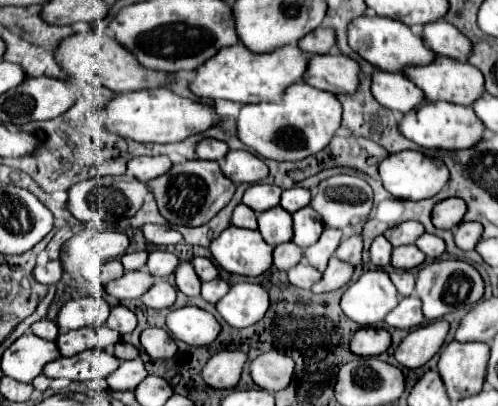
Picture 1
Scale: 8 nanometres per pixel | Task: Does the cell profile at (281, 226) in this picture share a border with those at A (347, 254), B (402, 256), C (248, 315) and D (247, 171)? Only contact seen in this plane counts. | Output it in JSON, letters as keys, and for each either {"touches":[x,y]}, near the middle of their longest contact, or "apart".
{"A":"apart","B":"apart","C":"apart","D":"apart"}

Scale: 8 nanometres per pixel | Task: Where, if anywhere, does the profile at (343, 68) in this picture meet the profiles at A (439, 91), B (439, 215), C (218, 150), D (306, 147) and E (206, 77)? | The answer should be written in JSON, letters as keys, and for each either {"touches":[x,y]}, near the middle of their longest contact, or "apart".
{"A":"apart","B":"apart","C":"apart","D":{"touches":[319,88]},"E":{"touches":[306,68]}}

